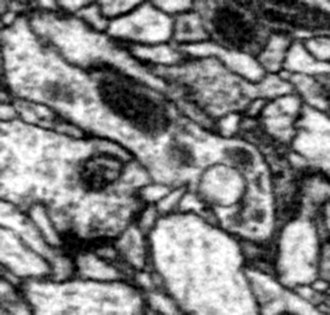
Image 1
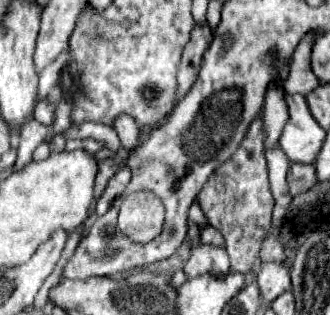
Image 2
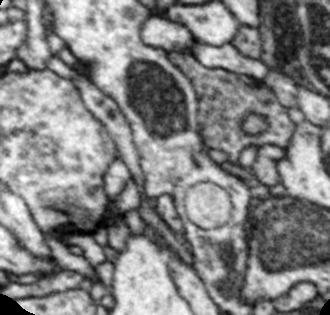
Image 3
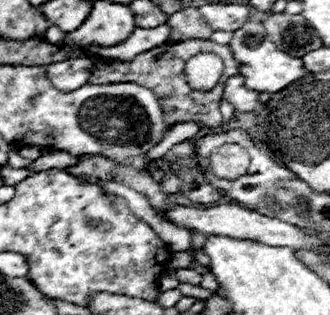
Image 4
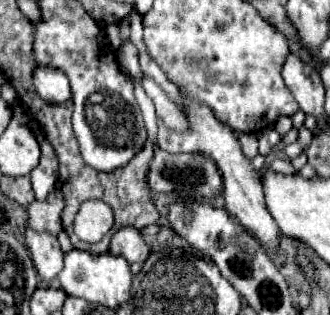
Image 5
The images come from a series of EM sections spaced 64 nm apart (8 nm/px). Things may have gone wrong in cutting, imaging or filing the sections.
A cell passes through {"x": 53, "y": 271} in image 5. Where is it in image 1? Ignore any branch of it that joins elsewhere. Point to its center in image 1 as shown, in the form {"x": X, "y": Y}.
{"x": 298, "y": 58}

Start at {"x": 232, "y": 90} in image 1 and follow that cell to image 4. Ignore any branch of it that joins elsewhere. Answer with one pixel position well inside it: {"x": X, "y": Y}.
{"x": 161, "y": 68}

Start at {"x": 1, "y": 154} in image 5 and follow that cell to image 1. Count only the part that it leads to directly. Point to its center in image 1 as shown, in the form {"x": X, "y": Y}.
{"x": 147, "y": 23}

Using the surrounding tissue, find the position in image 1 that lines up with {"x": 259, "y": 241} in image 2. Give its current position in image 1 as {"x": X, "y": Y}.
{"x": 253, "y": 68}

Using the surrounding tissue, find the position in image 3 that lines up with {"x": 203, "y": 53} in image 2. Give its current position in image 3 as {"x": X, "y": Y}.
{"x": 87, "y": 78}

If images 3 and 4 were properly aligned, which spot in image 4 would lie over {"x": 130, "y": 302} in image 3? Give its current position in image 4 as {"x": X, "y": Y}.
{"x": 241, "y": 285}

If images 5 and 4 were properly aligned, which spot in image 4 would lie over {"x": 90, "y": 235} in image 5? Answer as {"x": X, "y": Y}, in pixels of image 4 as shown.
{"x": 215, "y": 63}

